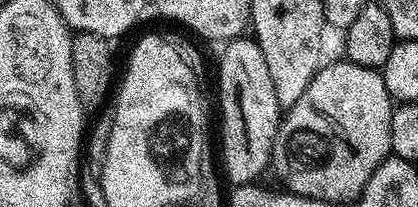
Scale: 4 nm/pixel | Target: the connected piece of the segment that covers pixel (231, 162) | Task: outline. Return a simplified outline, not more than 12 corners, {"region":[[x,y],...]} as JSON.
{"region":[[257,40],[218,60],[220,168],[231,185],[271,167],[280,109]]}

